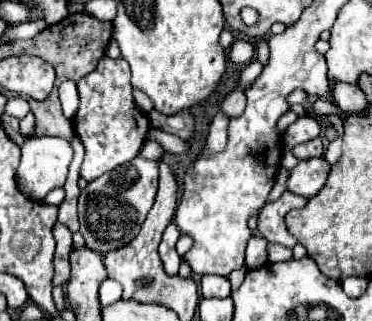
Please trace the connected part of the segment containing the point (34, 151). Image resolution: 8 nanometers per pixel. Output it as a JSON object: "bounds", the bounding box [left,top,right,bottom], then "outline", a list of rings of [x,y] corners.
{"bounds":[17,138,73,202],"outline":[[[27,138],[25,144],[21,146],[21,164],[17,168],[17,184],[21,188],[21,192],[33,200],[33,202],[41,202],[47,192],[55,190],[55,188],[63,188],[65,180],[67,180],[67,170],[69,170],[69,162],[73,158],[73,148],[67,140],[63,138]]]}

